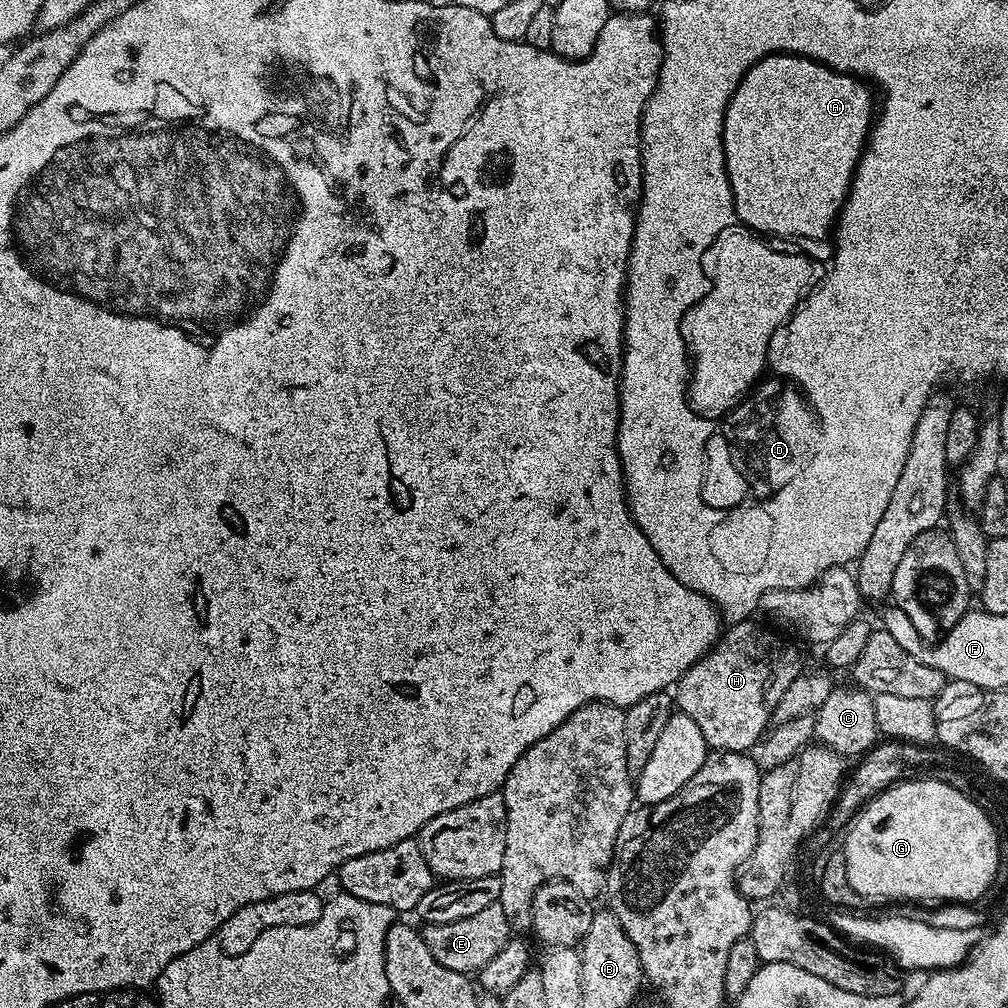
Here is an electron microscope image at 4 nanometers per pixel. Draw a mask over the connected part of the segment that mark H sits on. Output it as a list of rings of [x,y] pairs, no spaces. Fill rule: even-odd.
[[[752,618],[735,621],[729,627],[732,629],[721,635],[716,647],[694,662],[674,685],[675,707],[694,718],[709,749],[716,752],[755,749],[773,723],[786,686],[802,672],[799,650],[754,621]]]

